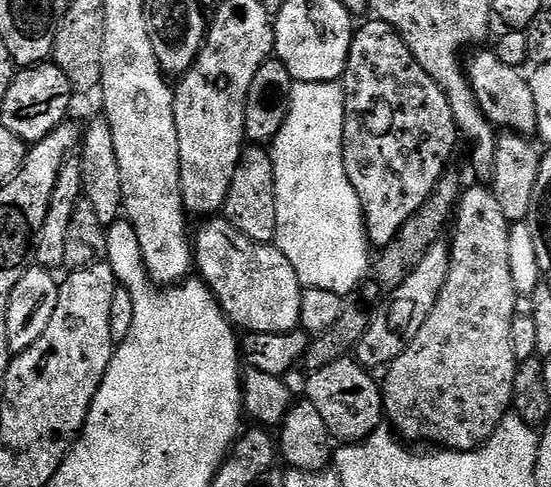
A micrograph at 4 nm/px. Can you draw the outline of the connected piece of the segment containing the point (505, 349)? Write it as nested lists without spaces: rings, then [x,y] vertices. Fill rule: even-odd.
[[[491,187],[472,188],[469,192],[467,189],[461,195],[460,203],[457,204],[454,213],[455,224],[456,229],[453,230],[452,236],[450,232],[452,257],[450,258],[450,270],[446,274],[446,286],[442,286],[442,294],[438,294],[438,302],[434,302],[434,310],[430,310],[430,318],[426,318],[426,322],[422,322],[422,330],[418,330],[414,342],[410,342],[406,346],[406,350],[402,354],[398,354],[398,358],[387,365],[386,371],[383,373],[383,375],[385,374],[384,380],[382,376],[382,391],[387,423],[405,441],[429,440],[432,443],[429,445],[439,446],[444,450],[468,452],[472,448],[478,448],[481,444],[485,444],[494,434],[494,430],[498,430],[498,426],[503,422],[505,416],[509,415],[510,409],[513,407],[512,395],[514,394],[518,361],[514,354],[512,327],[514,326],[518,293],[510,270],[510,222],[506,218],[506,214],[502,214],[502,206],[498,206],[498,198],[492,192]]]

